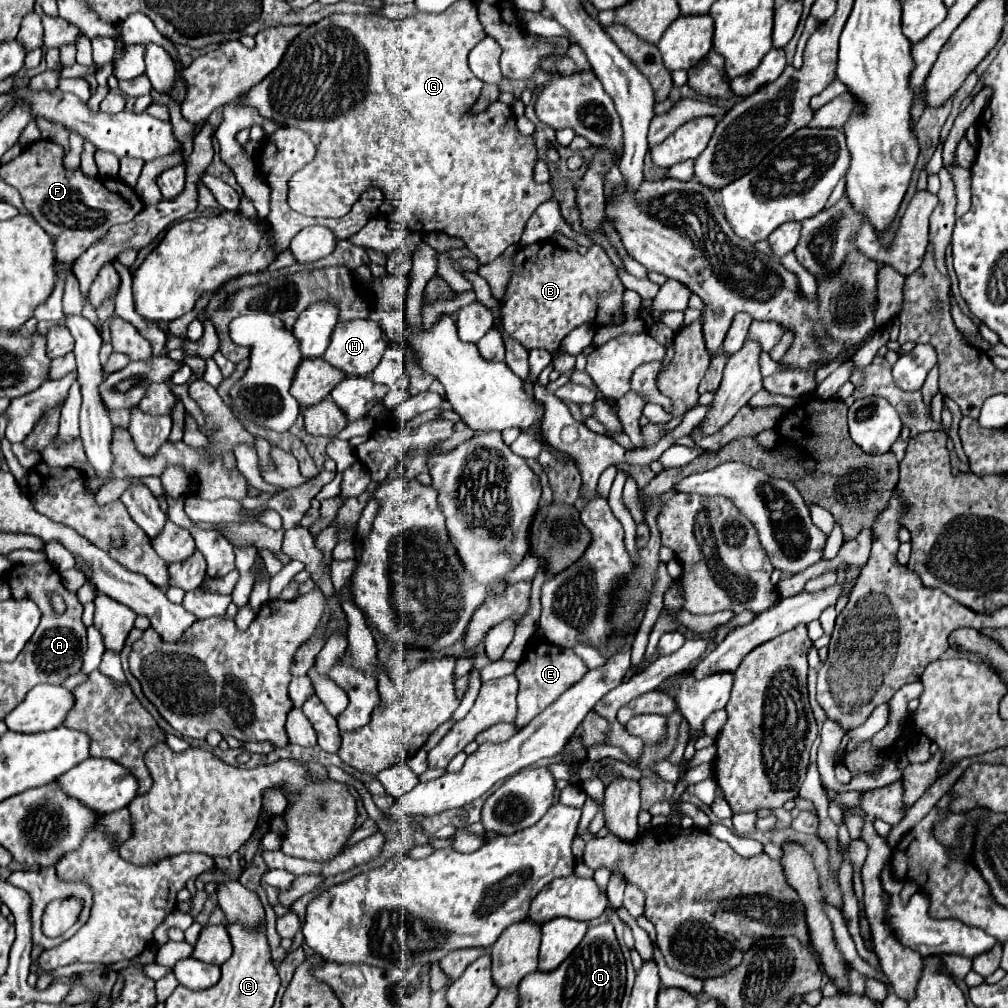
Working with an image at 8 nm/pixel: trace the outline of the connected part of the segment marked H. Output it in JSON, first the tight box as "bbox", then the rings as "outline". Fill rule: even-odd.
{"bbox":[324,319,386,377],"outline":[[[370,319],[346,321],[346,323],[338,323],[334,327],[330,345],[324,353],[324,361],[328,361],[336,369],[342,369],[350,377],[368,377],[380,363],[384,349],[386,349],[386,339],[384,339],[382,329],[378,327],[378,323],[374,323]]]}

